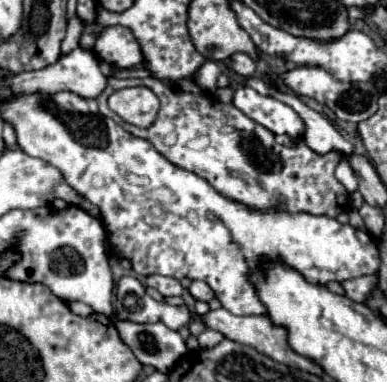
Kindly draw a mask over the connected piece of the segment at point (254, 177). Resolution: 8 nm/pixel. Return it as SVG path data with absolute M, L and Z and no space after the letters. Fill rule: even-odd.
M107 77L107 87L105 91L97 97L99 103L99 111L105 117L111 117L113 121L117 121L125 131L129 131L135 137L143 137L147 141L153 143L153 147L167 157L173 165L187 169L203 179L207 179L211 183L211 187L231 199L237 201L249 209L255 211L289 211L289 213L321 213L327 217L337 217L339 213L345 211L347 205L347 191L345 187L335 179L335 167L341 161L341 153L339 151L329 151L325 155L315 153L313 149L307 147L307 143L297 137L295 143L291 147L285 145L277 145L275 137L271 131L267 131L265 127L261 127L259 123L251 121L247 115L243 115L239 109L235 109L233 105L225 105L217 99L209 99L209 95L193 95L193 93L185 93L185 91L177 91L165 83L161 83L155 77L145 77L145 79L117 79L117 77ZM123 85L127 87L135 87L135 85L145 85L149 87L161 101L161 109L159 115L155 119L155 123L149 129L139 129L135 125L125 123L123 119L119 119L119 115L115 115L109 107L107 107L107 97L119 89L123 89Z

